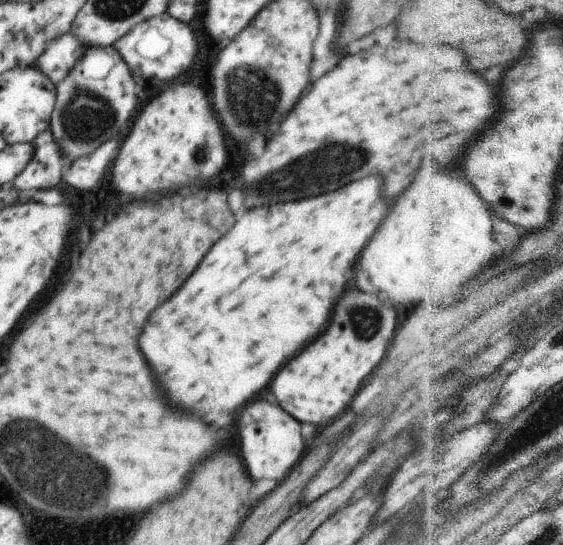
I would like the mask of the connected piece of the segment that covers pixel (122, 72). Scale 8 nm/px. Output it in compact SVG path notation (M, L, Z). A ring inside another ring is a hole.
M96 45L83 50L75 67L72 67L66 76L55 84L56 102L49 123L51 124L50 130L65 158L73 161L78 157L90 154L104 141L112 139L112 134L116 136L120 132L120 124L126 124L126 128L128 128L128 122L134 118L136 108L138 108L138 98L136 98L134 86L136 86L136 81L114 45L105 47Z

